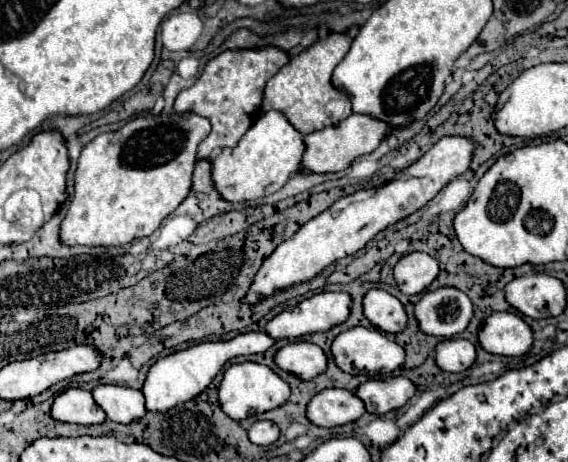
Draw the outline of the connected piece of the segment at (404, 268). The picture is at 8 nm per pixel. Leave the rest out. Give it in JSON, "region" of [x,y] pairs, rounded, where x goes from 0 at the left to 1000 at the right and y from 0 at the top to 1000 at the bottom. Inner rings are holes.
{"region":[[[724,545],[695,571],[695,606],[710,636],[745,632],[773,597],[773,571],[748,545]]]}

